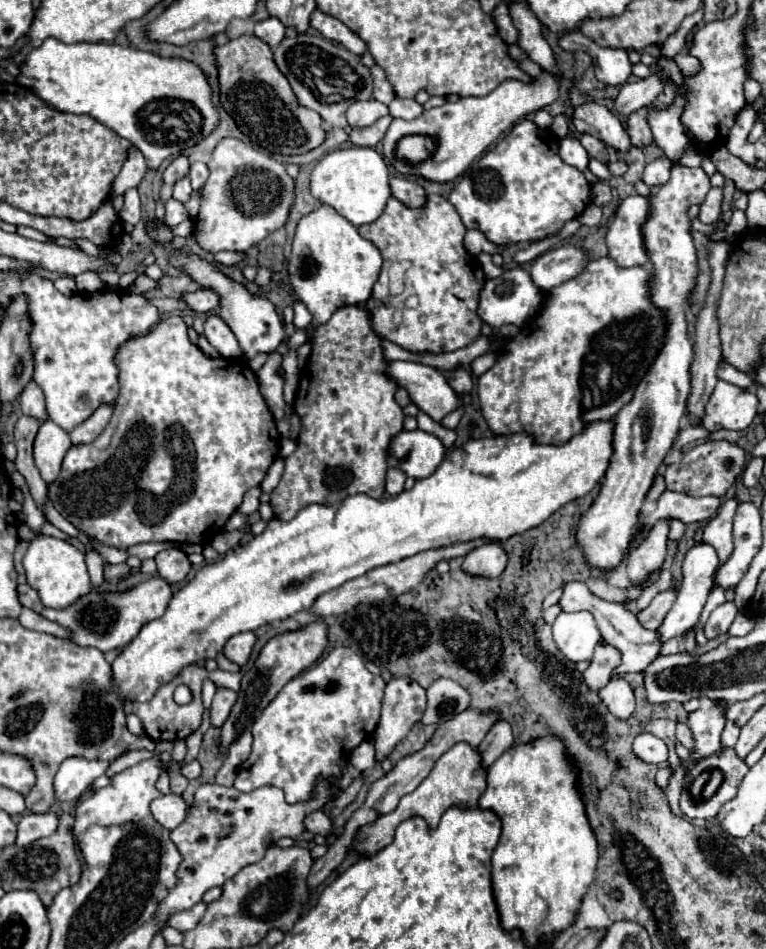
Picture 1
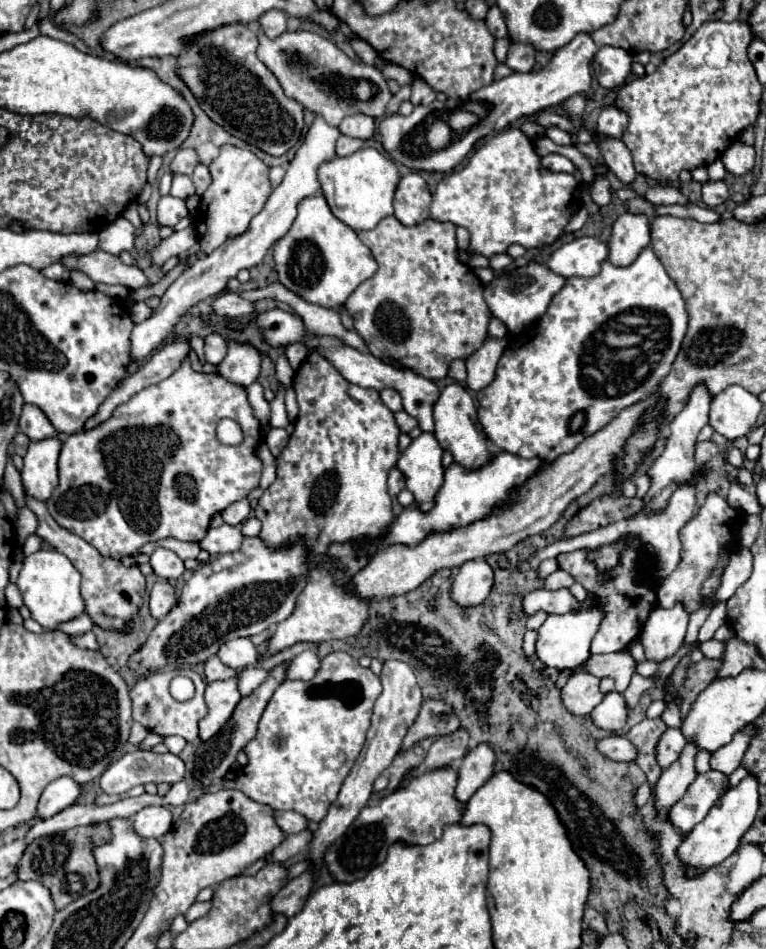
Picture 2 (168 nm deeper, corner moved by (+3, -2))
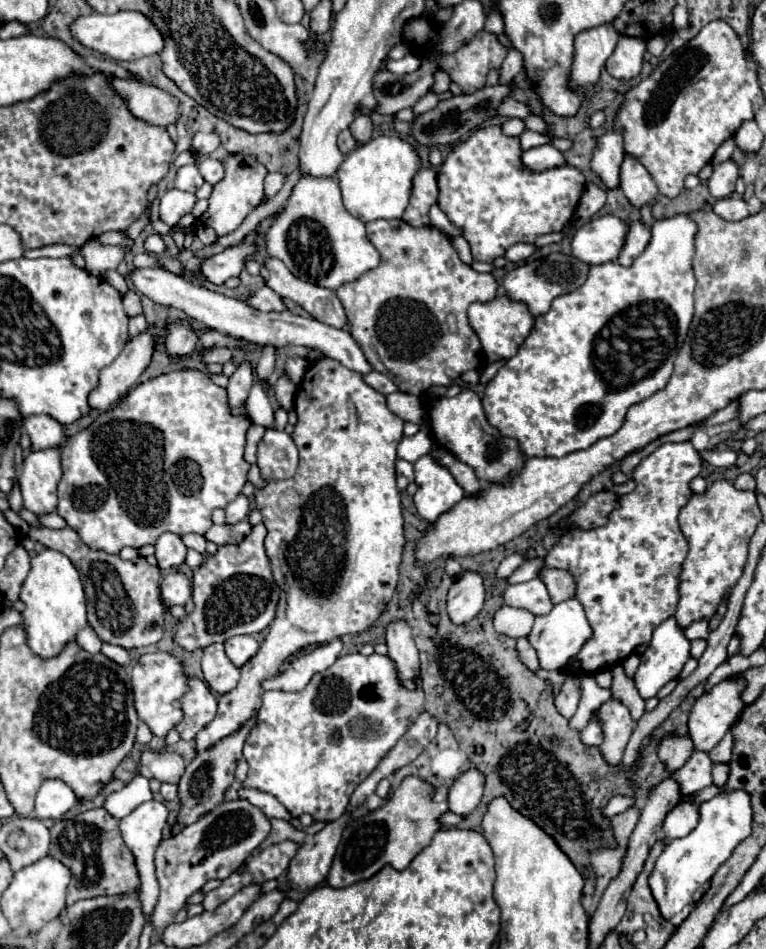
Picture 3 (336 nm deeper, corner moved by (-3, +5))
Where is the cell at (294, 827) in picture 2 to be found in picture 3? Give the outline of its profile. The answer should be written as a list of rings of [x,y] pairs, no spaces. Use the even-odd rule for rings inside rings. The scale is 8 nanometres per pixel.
[[[239,788],[239,796],[249,800],[253,806],[261,808],[267,818],[281,818],[281,820],[293,818],[293,816],[289,816],[289,812],[285,812],[285,806],[275,796],[269,796],[259,790],[247,790],[247,788]]]

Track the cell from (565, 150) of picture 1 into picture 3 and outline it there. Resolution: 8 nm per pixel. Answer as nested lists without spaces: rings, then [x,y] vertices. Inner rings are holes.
[[[545,144],[539,148],[531,148],[523,154],[523,162],[533,170],[533,172],[541,172],[541,170],[549,170],[549,168],[557,168],[557,166],[565,166],[565,156],[561,150],[557,150],[553,144]]]

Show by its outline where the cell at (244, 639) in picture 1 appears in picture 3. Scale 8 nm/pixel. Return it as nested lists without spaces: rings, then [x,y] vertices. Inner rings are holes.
[[[233,636],[225,640],[225,652],[237,668],[241,668],[251,656],[255,656],[257,650],[259,650],[259,640],[255,636]]]

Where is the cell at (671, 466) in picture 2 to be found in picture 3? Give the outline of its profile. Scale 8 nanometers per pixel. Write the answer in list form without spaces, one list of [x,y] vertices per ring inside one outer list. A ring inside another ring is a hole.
[[[667,442],[661,444],[651,456],[647,456],[633,472],[633,480],[637,488],[621,496],[621,510],[613,510],[609,522],[601,528],[593,530],[569,530],[545,556],[545,564],[549,568],[563,568],[569,570],[577,578],[577,594],[575,598],[583,604],[585,616],[593,628],[593,638],[581,648],[575,656],[581,660],[581,668],[585,672],[609,670],[625,660],[637,646],[647,644],[651,640],[653,630],[671,618],[677,608],[677,582],[681,564],[687,556],[687,540],[679,528],[677,516],[679,510],[689,502],[691,490],[689,482],[701,472],[703,460],[701,454],[687,442]]]

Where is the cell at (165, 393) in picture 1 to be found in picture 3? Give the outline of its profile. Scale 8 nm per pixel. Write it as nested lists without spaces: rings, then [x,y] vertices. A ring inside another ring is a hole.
[[[173,370],[169,374],[161,374],[157,378],[151,378],[143,384],[137,384],[127,392],[127,396],[121,398],[121,404],[111,408],[109,412],[99,414],[87,428],[67,436],[67,440],[61,446],[61,466],[63,466],[63,478],[59,482],[59,504],[57,504],[57,514],[73,528],[81,540],[93,548],[93,550],[103,550],[109,554],[119,554],[125,546],[131,548],[141,548],[145,544],[155,544],[155,540],[163,532],[173,532],[173,534],[205,534],[211,528],[211,512],[215,508],[225,508],[231,500],[235,500],[237,494],[241,494],[245,482],[247,482],[247,472],[251,464],[243,458],[243,448],[245,448],[245,436],[247,430],[251,428],[251,420],[247,414],[233,416],[229,412],[229,402],[227,402],[227,390],[213,384],[207,374],[201,370]]]

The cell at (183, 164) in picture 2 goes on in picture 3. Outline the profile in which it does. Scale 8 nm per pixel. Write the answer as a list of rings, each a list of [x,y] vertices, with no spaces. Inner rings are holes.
[[[197,132],[193,142],[191,142],[191,150],[197,154],[197,156],[207,156],[211,154],[213,150],[217,150],[221,144],[219,136],[215,132],[209,132],[209,134],[203,134],[203,132]]]

